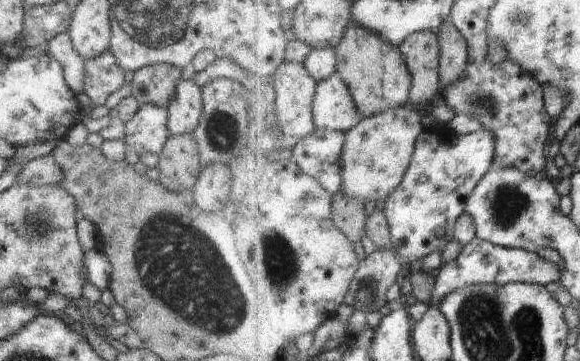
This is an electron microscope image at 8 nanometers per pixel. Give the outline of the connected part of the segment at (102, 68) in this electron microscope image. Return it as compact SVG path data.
M109 50L95 58L84 59L83 92L92 106L105 106L109 96L125 84L125 72Z

